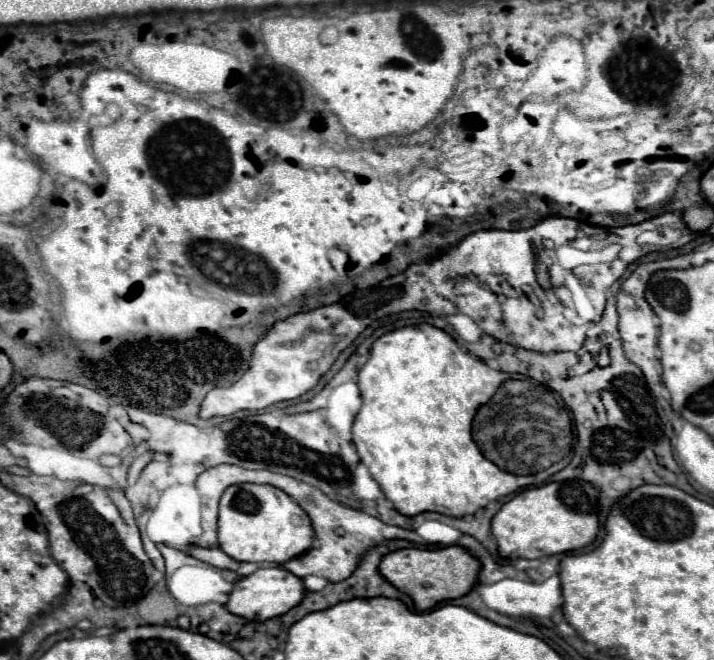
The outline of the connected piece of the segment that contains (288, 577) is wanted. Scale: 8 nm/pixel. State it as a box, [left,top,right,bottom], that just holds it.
[227,567,307,623]

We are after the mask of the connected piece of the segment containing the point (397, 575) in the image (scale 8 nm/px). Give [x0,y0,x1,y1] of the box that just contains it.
[381,547,481,611]

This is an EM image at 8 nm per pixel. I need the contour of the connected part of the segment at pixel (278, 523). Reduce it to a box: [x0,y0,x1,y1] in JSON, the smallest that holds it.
[219,485,313,563]

